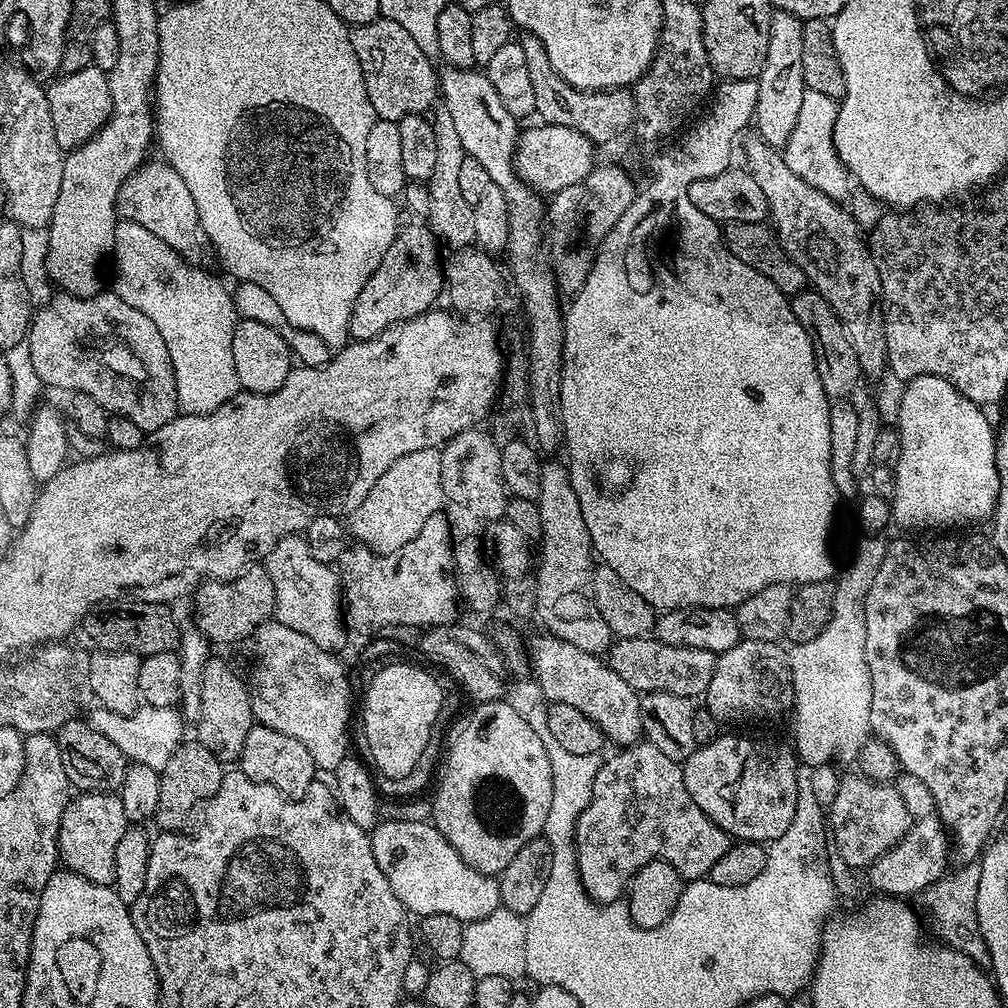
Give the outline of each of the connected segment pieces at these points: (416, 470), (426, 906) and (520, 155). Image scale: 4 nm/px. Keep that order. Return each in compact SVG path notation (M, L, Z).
M440 449L414 450L386 470L378 482L366 494L362 506L353 510L346 520L346 528L353 541L371 548L377 556L388 556L406 542L410 542L426 526L426 518L437 515L446 504L442 490L442 466Z
M383 821L371 833L374 862L386 874L390 890L409 913L423 918L430 914L450 914L462 922L481 920L501 907L500 882L496 876L475 872L461 858L431 822Z
M543 122L537 125L537 128L525 127L516 141L516 173L520 179L541 194L555 194L566 190L566 186L574 186L574 182L582 182L582 178L586 178L586 174L590 174L597 163L592 153L592 141L586 138L586 134L570 130L570 126Z

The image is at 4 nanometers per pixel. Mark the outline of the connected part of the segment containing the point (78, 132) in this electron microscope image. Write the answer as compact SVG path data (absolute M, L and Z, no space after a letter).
M95 66L69 72L59 78L53 79L46 88L50 122L54 122L54 138L60 149L71 150L94 138L94 134L98 134L98 130L102 130L102 126L110 118L110 82L108 73Z

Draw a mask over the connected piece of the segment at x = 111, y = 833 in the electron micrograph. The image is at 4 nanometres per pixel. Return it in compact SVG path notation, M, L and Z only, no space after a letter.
M80 792L68 801L58 830L59 863L95 884L115 885L114 854L122 834L130 827L119 795L111 792Z

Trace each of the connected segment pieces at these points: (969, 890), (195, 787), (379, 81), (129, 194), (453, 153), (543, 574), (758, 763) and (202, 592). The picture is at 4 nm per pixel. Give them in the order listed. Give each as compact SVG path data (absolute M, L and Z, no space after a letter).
M968 862L961 865L956 872L947 873L937 883L930 885L921 893L922 900L932 918L932 924L941 943L956 952L966 954L975 964L986 968L990 966L988 947L981 938L977 918L978 885L981 882L981 868L979 863Z
M198 742L188 743L181 743L180 749L173 754L170 762L166 762L166 766L159 769L158 810L154 824L157 824L157 829L165 832L183 829L200 805L214 794L218 794L218 786L222 786L226 771L225 765L214 754L210 754L206 746Z
M377 18L369 24L355 25L351 29L351 33L354 54L358 58L358 66L362 66L362 78L366 82L366 94L370 98L370 106L374 106L379 119L398 122L410 114L427 113L429 111L427 108L431 109L437 103L437 69L432 69L433 61L426 54L422 54L422 50L418 50L414 38L410 38L410 34L406 34L406 30L402 30L402 26L398 26L398 22Z
M145 162L126 178L116 199L119 219L146 226L146 230L150 230L154 238L162 238L162 242L166 242L170 250L185 258L196 258L192 256L198 255L200 247L208 244L208 236L202 230L190 186L182 182L182 174L178 174L178 170L171 168L167 162L159 163Z
M443 106L437 107L435 112L436 116L434 115L432 125L434 126L434 143L438 148L436 151L438 162L434 166L434 174L430 174L426 182L430 190L430 214L426 220L432 231L436 233L437 241L445 245L448 243L449 249L455 250L461 246L471 245L476 239L472 221L473 205L468 204L466 198L462 198L462 189L458 187L458 173L460 173L465 154L462 142L454 131L454 122Z
M548 458L540 466L540 497L536 505L542 514L542 535L538 541L538 563L534 568L536 577L536 616L545 624L551 635L562 638L562 642L570 642L578 650L607 653L614 637L610 626L606 626L606 618L602 618L602 610L594 602L594 574L598 567L597 557L592 551L590 530L586 530L586 521L582 519L582 506L578 506L578 494L574 494L574 486L570 482L570 474L563 463L556 458Z
M720 734L708 744L697 746L694 754L690 754L690 758L683 761L682 767L686 790L690 794L690 798L694 798L698 810L702 810L702 814L709 816L729 838L735 838L740 842L771 842L782 838L782 833L787 830L790 821L794 819L794 806L798 802L798 774L796 773L798 759L795 751L788 744L787 746L784 744L767 744L764 740L747 740L744 736L724 736L724 734Z
M259 563L251 564L245 568L239 576L232 580L205 580L194 593L196 600L195 627L204 633L204 637L213 645L232 644L235 640L244 640L253 635L256 629L263 628L265 624L273 619L276 610L276 599L274 598L274 582L270 574Z

